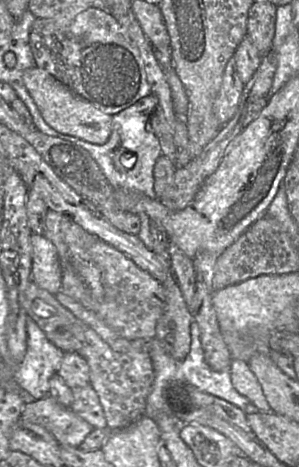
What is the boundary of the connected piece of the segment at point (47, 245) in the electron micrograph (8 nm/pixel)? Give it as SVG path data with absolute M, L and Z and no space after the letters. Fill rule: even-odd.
M33 233L31 280L40 288L55 295L60 291L62 271L57 250L45 236Z

